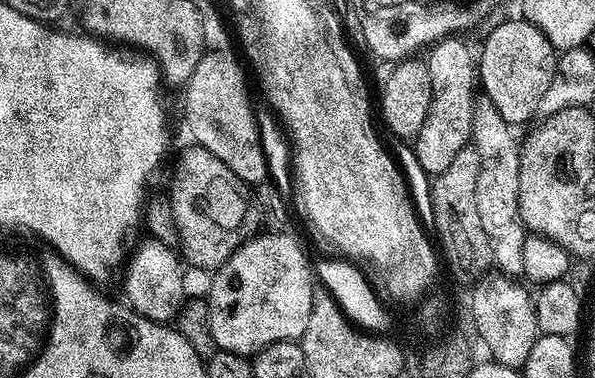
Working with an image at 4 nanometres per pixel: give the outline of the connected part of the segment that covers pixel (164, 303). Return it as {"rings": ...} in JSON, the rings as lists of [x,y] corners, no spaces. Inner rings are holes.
{"rings":[[[150,236],[144,239],[132,254],[130,251],[125,262],[127,275],[123,278],[123,290],[127,293],[126,301],[134,313],[149,320],[164,324],[174,323],[178,319],[179,309],[183,307],[189,294],[186,284],[183,283],[184,263],[172,247]]]}

